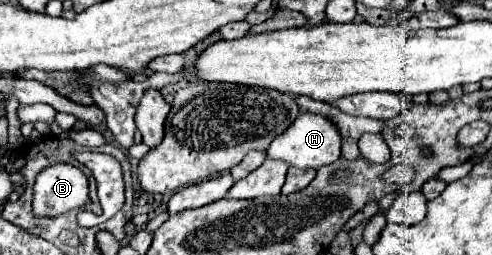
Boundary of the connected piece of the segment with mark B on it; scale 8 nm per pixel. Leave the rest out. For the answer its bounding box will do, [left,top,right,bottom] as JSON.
[33,165,89,217]

